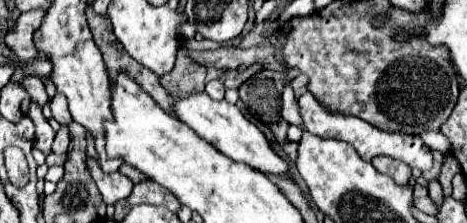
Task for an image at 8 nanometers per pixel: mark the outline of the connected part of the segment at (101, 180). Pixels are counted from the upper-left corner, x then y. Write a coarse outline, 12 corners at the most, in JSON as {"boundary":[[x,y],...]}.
{"boundary":[[87,159],[105,203],[129,197],[131,179],[103,173],[99,161]]}

